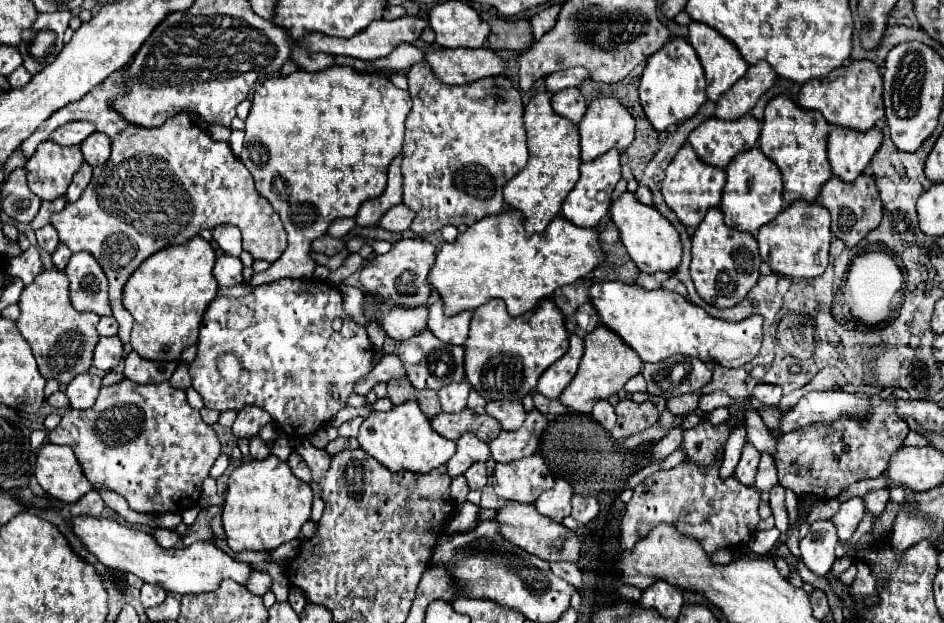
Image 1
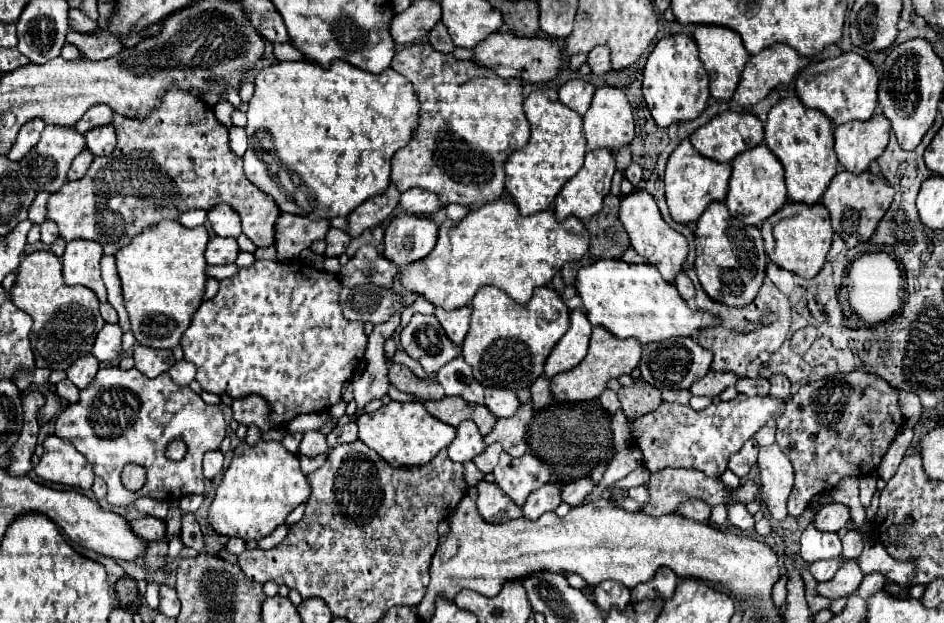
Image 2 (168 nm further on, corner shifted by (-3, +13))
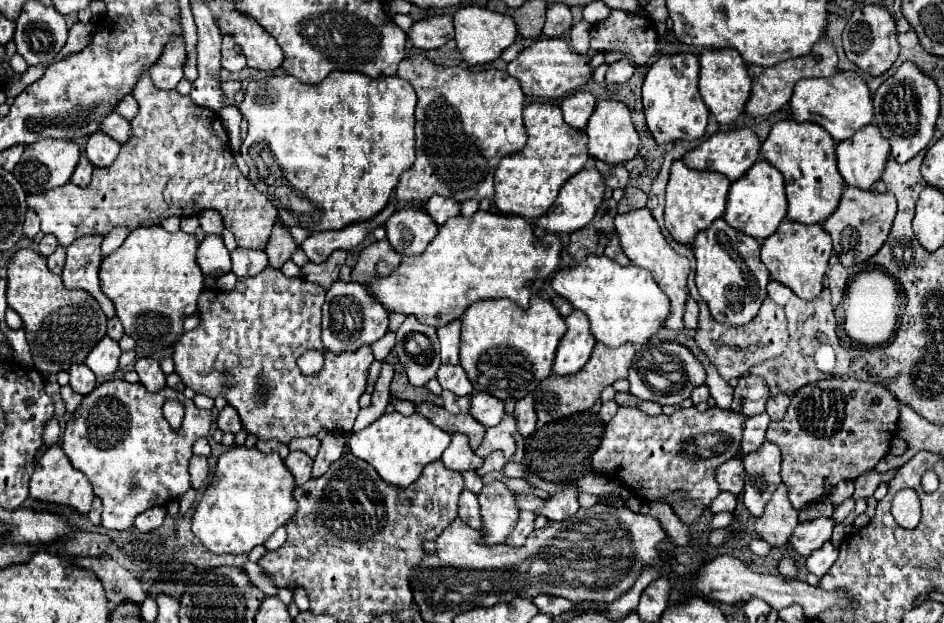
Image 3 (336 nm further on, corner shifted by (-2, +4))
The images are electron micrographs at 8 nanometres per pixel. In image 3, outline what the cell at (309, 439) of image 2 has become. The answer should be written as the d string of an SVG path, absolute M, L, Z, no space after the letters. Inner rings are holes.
M292 451L286 459L284 459L286 467L290 469L290 473L296 479L296 485L302 485L310 479L310 471L312 471L312 457L304 451Z

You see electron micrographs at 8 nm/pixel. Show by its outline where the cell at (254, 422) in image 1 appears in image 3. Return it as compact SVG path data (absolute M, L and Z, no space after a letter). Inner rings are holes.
M226 405L220 415L218 415L218 429L222 429L224 433L230 431L230 433L238 433L242 431L242 421L236 413L236 409L232 405Z

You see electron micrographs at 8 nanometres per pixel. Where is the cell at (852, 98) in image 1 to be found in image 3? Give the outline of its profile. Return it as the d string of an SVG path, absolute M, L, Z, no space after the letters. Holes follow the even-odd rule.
M838 71L832 77L810 77L800 79L794 87L792 99L790 99L792 117L796 121L810 121L820 127L824 127L834 141L850 139L852 133L856 133L860 127L868 125L874 117L872 109L872 97L866 81L854 73L854 71Z

